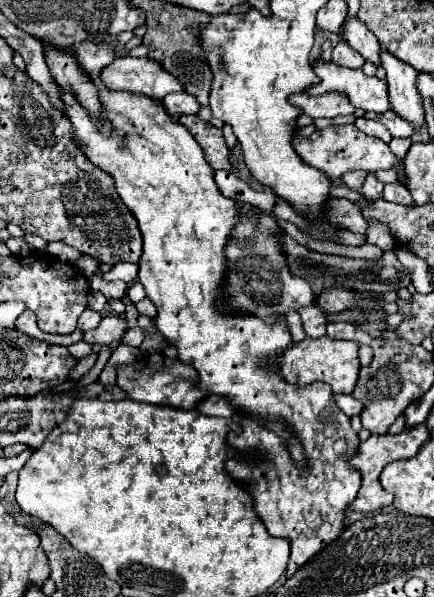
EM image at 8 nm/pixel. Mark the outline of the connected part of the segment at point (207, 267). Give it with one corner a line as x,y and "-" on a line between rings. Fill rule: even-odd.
83,41
83,43
71,45
71,47
67,47
67,49
75,55
77,63
81,65
81,69
83,69
83,71
89,75
89,79
97,85
97,89
99,89
99,101
101,101
101,105
103,105
101,115
99,115
97,119
93,119
93,117
89,115
89,111
75,99
75,95
73,95
71,91
65,91
63,87
59,87
59,95
61,95
61,103
63,103
63,107
65,107
65,115
67,115
67,119
73,123
73,135
71,135
71,137
73,137
73,143
83,151
83,155
85,155
95,167
101,167
107,175
113,177
113,181
115,181
115,191
119,193
121,201
127,205
127,209
135,215
135,219
137,219
137,223
139,223
139,229
141,229
141,235
143,235
143,255
141,255
141,259
139,259
139,281
141,281
141,285
145,287
147,297
149,297
149,299
155,303
155,307
157,307
157,319
155,319
155,321
157,321
157,329
159,329
159,331
177,347
177,351
179,351
179,361
181,361
181,363
187,363
187,365
193,365
193,367
197,369
197,373
199,373
199,387
203,387
203,389
207,389
207,391
211,391
211,393
217,393
217,395
227,395
227,397
231,399
231,403
233,403
235,407
241,409
241,415
243,415
243,417
241,417
243,433
231,433
231,435
227,437
227,443
229,443
231,447
239,449
239,453
247,455
253,463
237,463
235,467
227,467
227,471
229,471
229,475
231,475
231,477
233,477
233,479
235,479
235,481
253,497
255,511
257,511
257,515
263,519
267,531
269,531
273,537
285,537
285,539
289,539
291,557
289,557
289,567
287,567
287,573
285,573
287,579
289,579
289,577
291,577
295,571
299,571
311,557
315,557
325,545
329,545
331,541
335,541
335,539
343,533
343,529
345,529
345,523
343,523
343,519
345,519
345,509
353,503
353,499
355,499
355,495
357,495
357,491
359,491
359,487
361,487
361,473
359,473
355,467
349,465
349,459
357,455
357,449
359,449
359,435
357,435
357,431
353,431
353,427
351,427
351,423
349,423
349,417
335,405
335,401
333,401
333,391
331,391
329,385
325,385
325,383
313,383
313,385
309,385
309,387
293,387
293,385
285,383
285,381
279,377
279,373
277,373
277,359
279,359
281,353
291,345
291,333
287,331
285,317
279,317
277,323
275,323
273,327
269,327
267,323
255,319
255,315
233,317
233,315
221,313
221,311
217,309
217,305
215,305
215,301
217,301
217,289
221,287
221,281
223,281
223,275
225,275
225,243
227,243
227,239
229,239
229,231
233,231
233,223
237,221
237,209
235,209
235,201
233,201
233,199
227,199
227,197
221,195
221,191
219,191
219,187
217,187
217,183
215,183
215,179
213,179
213,169
209,167
209,163
205,163
205,155
203,155
201,145
193,139
193,135
189,135
189,131
187,131
179,121
173,119
173,115
167,113
167,109
163,107
161,101
149,99
149,97
145,97
145,95
129,93
129,91
111,91
111,89
107,89
107,87
101,83
101,79
99,79
101,71
103,71
109,63
113,63
113,59
115,59
115,49
113,49
113,45
109,45
109,43
91,43
91,41
-
105,121
111,123
107,135
101,133
101,125
103,125
-
261,359
269,359
269,361
273,363
275,373
271,373
269,369
261,369
261,367
259,367
259,361
261,361
-
253,417
261,417
261,419
281,419
297,437
301,437
303,447
305,447
305,453
307,453
307,459
309,459
309,467
307,467
305,471
299,471
297,467
293,467
293,461
289,459
289,451
285,449
285,443
279,443
277,435
273,435
273,431
265,429
265,427
263,427
259,421
255,421
-
257,455
259,455
261,459
273,461
273,465
269,465
269,463
257,465
257,463
255,463

